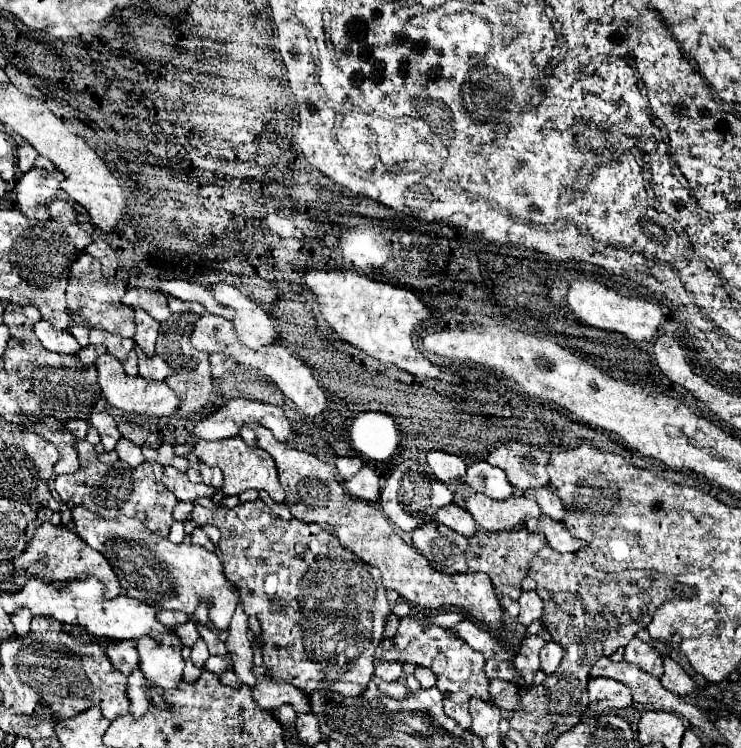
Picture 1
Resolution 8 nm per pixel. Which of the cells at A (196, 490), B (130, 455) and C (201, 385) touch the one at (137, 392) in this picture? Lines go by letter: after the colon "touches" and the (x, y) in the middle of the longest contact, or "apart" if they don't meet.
A: apart
B: apart
C: touches (174, 394)

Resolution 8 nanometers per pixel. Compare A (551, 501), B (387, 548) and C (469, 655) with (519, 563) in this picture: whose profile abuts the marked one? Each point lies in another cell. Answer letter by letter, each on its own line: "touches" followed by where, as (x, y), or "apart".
A: apart
B: touches (490, 581)
C: apart

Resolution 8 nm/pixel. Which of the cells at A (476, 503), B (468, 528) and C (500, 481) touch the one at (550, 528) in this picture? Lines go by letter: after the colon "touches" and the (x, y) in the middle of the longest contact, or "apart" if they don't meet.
A: touches (531, 517)
B: apart
C: apart

